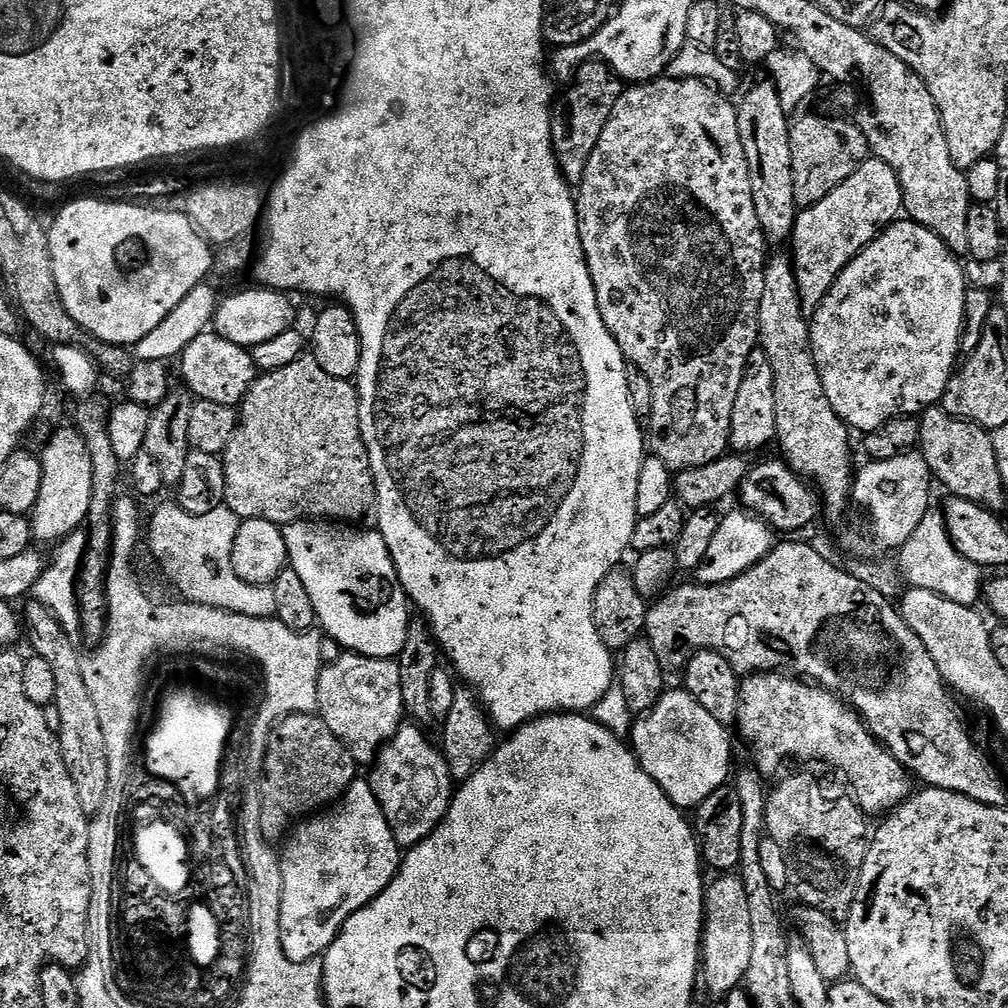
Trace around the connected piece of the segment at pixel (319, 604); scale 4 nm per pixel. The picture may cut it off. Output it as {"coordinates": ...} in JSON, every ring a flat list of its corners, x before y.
{"coordinates":[[323,518,295,520,283,530,289,565,298,570,314,601,319,627,349,653,383,660,399,657,407,640,410,601,379,530,367,532,364,526]]}

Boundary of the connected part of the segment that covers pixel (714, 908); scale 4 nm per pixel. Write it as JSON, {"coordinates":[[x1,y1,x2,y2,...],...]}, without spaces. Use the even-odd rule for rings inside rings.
{"coordinates":[[720,874,717,880,707,885,704,894,704,935,702,937,702,984,708,987,708,992,712,996,725,998,736,988,741,987,745,983,748,971,750,970,750,957,754,954,754,925,750,922,750,898,746,898,746,886,744,885,744,877,739,874]]}

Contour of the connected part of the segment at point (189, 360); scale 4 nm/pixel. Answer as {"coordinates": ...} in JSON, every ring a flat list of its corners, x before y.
{"coordinates":[[212,330,204,332,198,338,194,338,194,342,190,342,190,346,186,346,186,350,181,352,178,357,179,364,180,372,184,375,185,381,183,380,183,383,193,397,233,406,239,405,258,375,258,369,253,360,253,353,249,349,238,346,226,338,217,336,215,331]]}

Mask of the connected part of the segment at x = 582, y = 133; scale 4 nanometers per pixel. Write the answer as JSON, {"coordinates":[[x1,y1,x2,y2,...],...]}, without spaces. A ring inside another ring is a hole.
{"coordinates":[[593,58,581,64,574,73,576,85,568,92,568,109,564,113,553,115,552,144,556,147,556,160,564,171,564,177,570,182,578,182,584,177,586,162,590,162,590,154,594,154,594,146,598,146,598,138,602,138,602,130,606,130,606,122,610,122,610,114,614,114,614,106,626,87,625,81,619,79,615,72,599,58]]}

